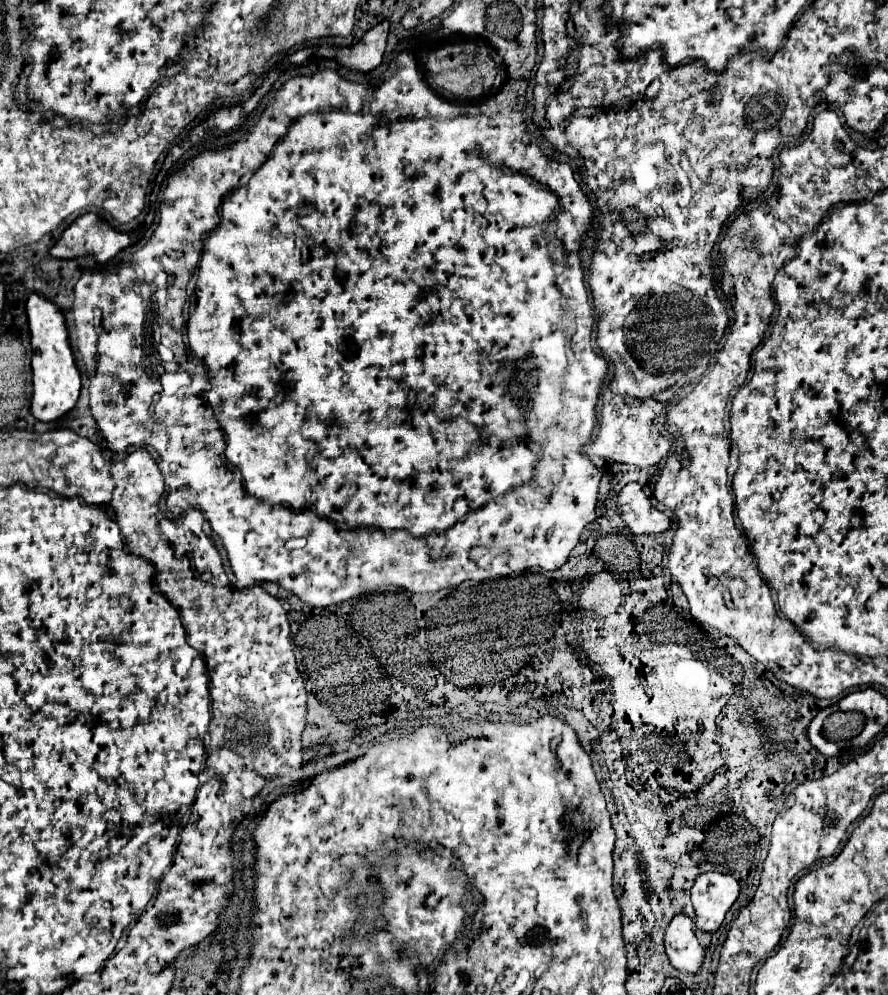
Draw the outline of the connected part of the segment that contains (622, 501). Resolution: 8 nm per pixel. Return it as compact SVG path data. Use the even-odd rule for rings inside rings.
M631 482L621 490L617 506L631 534L659 534L671 526L671 518L651 504L649 496L637 482Z

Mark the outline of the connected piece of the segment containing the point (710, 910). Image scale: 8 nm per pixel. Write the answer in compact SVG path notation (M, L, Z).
M721 872L697 876L691 888L691 900L697 912L695 924L703 932L715 932L725 920L725 914L739 898L739 882Z

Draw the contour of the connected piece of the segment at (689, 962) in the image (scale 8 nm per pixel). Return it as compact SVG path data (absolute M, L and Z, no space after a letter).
M679 914L671 920L665 932L665 952L677 970L687 974L697 974L701 970L705 950L695 936L693 920L689 916Z

